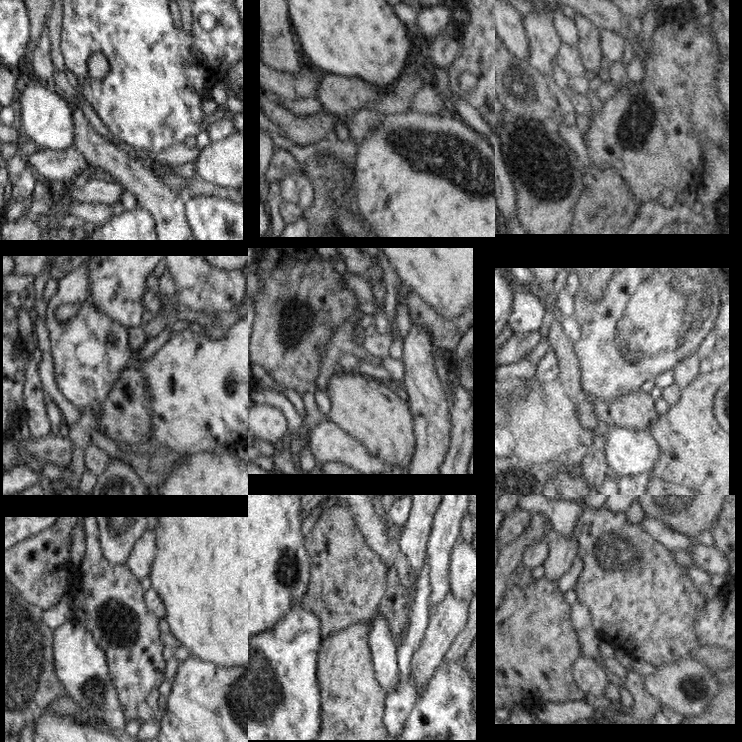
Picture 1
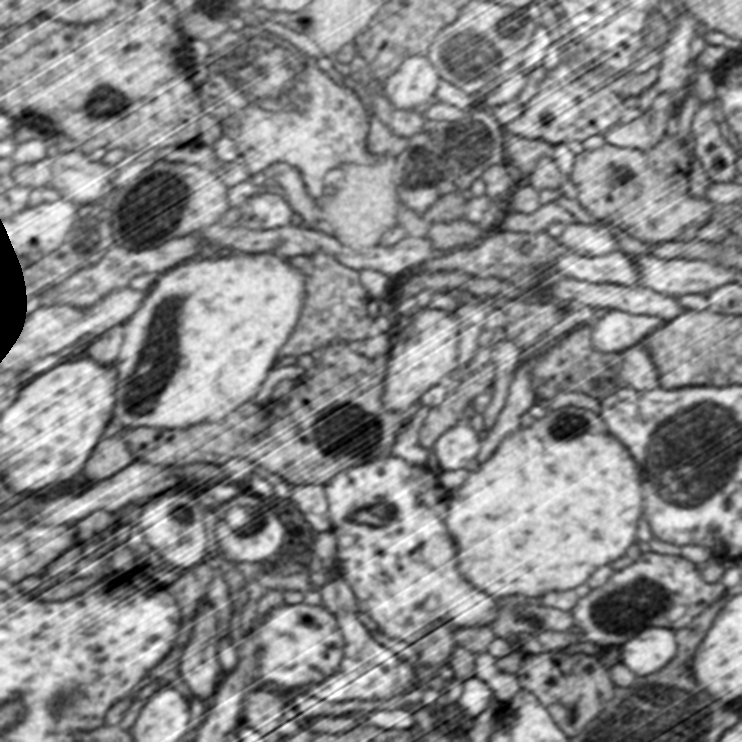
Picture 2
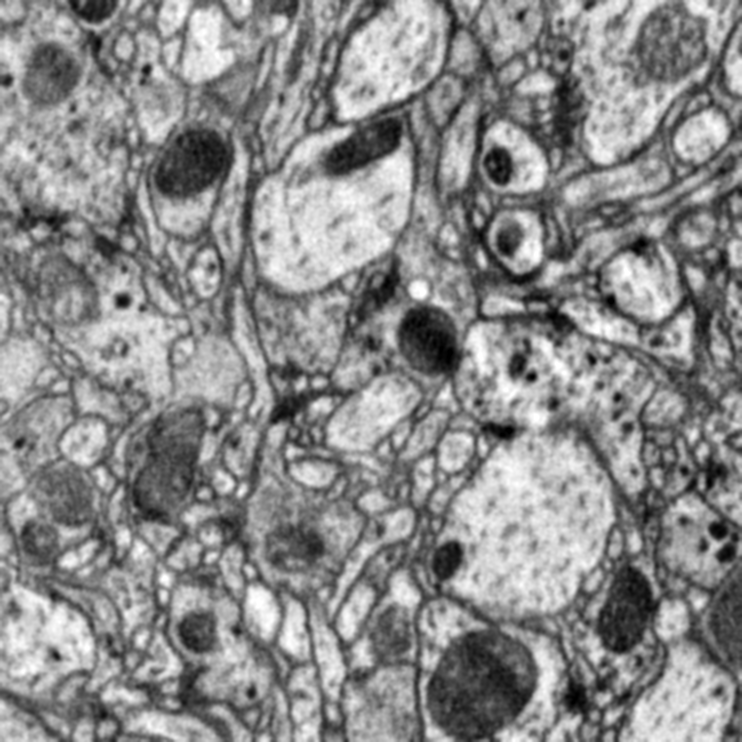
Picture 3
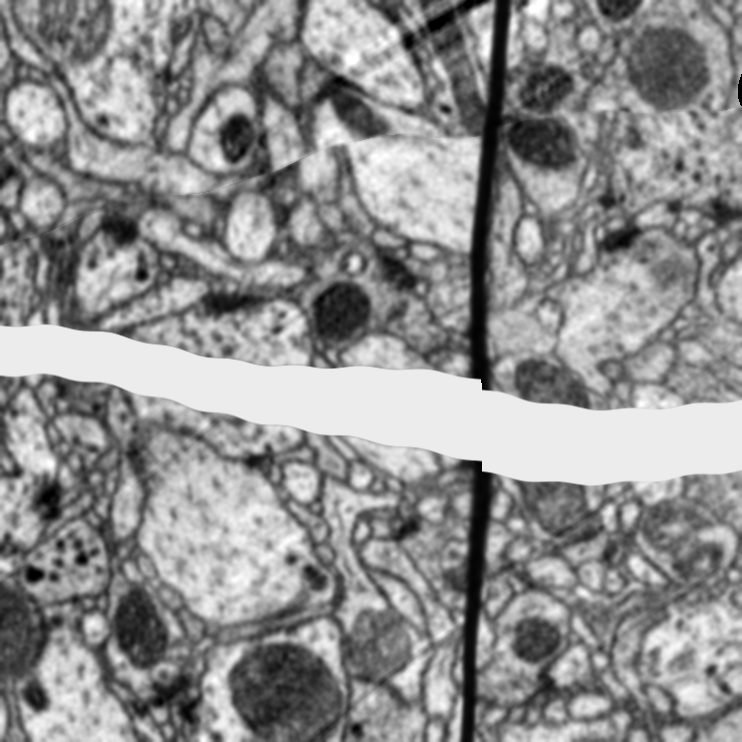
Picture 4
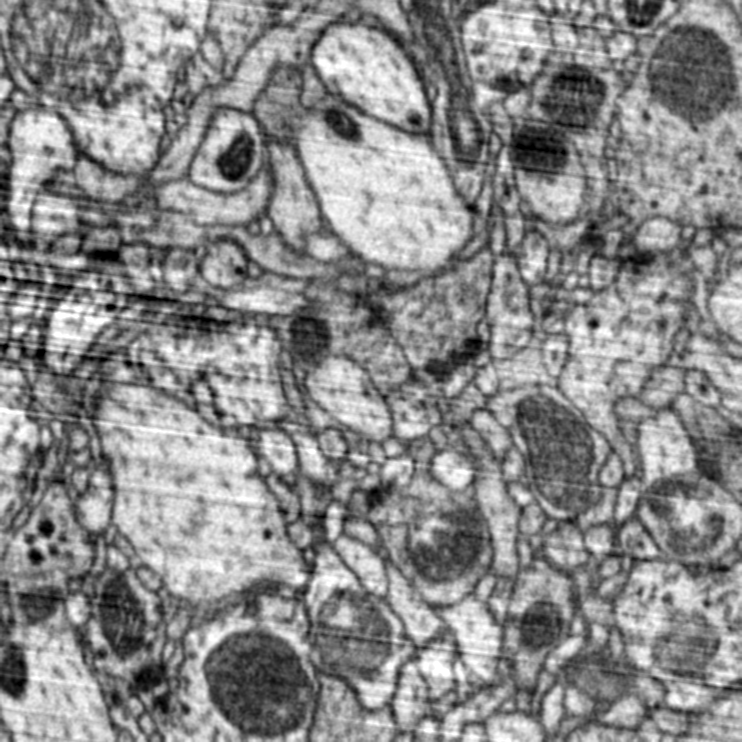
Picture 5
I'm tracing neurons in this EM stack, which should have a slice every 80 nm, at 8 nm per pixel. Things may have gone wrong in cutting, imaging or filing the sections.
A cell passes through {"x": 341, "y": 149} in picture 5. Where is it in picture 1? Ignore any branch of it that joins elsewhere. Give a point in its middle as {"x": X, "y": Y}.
{"x": 433, "y": 189}

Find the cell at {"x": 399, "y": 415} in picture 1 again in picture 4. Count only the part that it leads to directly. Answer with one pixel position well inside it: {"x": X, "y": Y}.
{"x": 383, "y": 360}

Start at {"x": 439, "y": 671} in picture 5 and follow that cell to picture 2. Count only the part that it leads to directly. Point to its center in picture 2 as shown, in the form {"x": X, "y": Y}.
{"x": 611, "y": 267}

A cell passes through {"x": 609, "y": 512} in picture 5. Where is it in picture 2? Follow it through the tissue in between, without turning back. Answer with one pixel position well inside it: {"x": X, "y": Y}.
{"x": 525, "y": 153}

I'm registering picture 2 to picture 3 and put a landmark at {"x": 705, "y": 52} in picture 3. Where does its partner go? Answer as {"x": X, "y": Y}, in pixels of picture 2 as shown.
{"x": 82, "y": 732}

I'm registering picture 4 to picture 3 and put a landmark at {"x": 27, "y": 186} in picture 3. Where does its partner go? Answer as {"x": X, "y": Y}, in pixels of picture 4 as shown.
{"x": 713, "y": 175}

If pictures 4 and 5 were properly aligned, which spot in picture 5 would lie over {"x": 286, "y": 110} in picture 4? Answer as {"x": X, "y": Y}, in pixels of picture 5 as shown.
{"x": 289, "y": 137}

